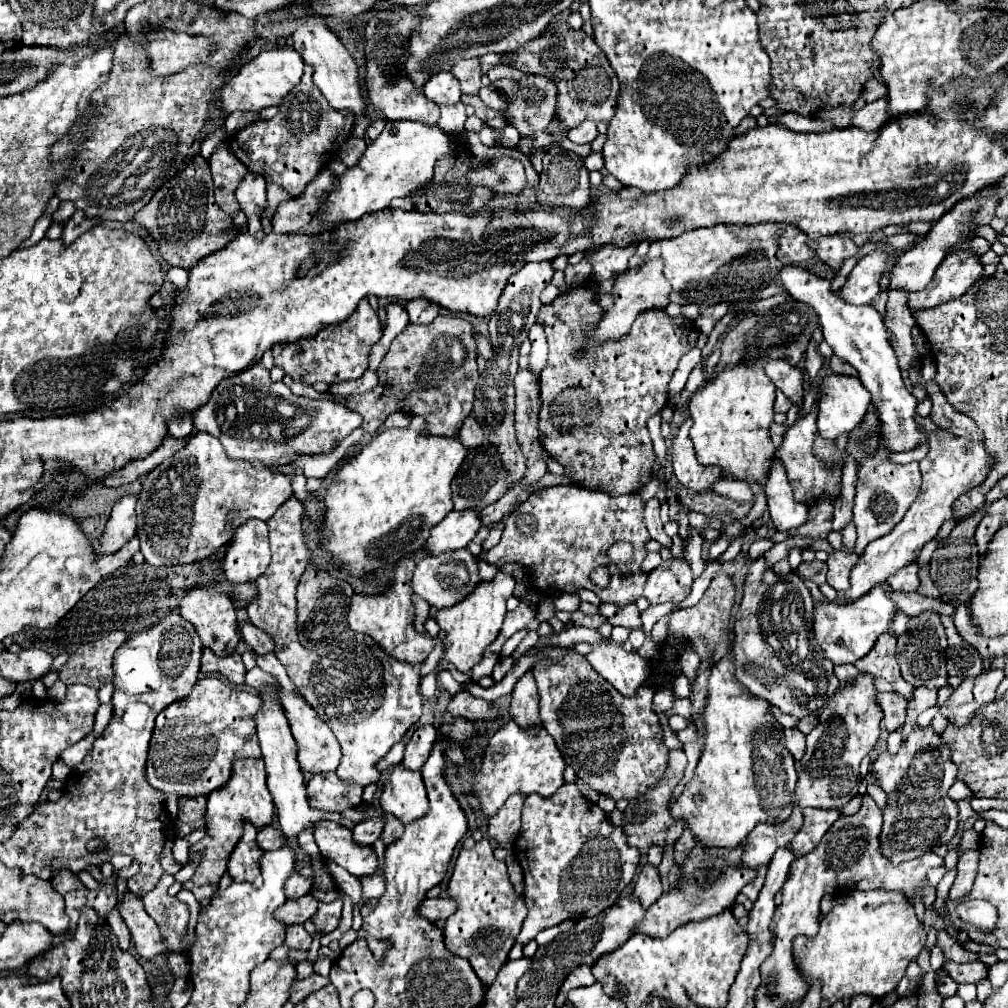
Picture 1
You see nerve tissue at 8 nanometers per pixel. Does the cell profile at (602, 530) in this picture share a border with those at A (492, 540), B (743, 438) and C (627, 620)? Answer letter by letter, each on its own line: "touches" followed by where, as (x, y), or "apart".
A: touches (499, 539)
B: apart
C: touches (626, 604)

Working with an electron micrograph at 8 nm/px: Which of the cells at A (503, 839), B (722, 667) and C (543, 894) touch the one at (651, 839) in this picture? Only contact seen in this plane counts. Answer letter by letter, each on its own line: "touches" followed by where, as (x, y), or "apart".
A: apart
B: touches (678, 819)
C: touches (627, 843)

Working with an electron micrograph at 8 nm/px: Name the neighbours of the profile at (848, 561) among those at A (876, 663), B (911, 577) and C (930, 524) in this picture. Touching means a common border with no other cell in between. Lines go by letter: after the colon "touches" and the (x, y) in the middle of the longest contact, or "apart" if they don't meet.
A: apart
B: apart
C: touches (849, 577)

